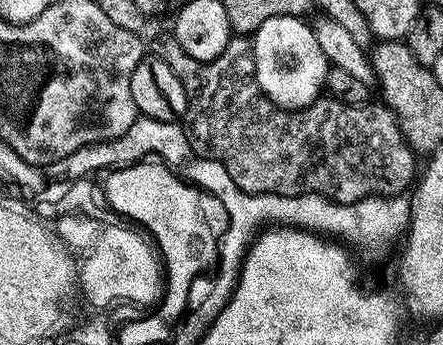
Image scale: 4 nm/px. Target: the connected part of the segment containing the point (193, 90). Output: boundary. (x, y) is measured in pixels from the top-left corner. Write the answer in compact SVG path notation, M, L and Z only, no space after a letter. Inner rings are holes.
M172 32L154 39L152 46L150 42L150 50L155 57L162 59L166 64L170 64L174 76L178 76L178 80L182 80L182 88L186 92L186 104L188 105L182 119L182 125L188 131L188 142L192 145L192 151L196 153L198 158L209 158L222 164L226 168L226 172L230 172L230 180L234 180L234 184L238 184L238 188L242 188L242 192L247 194L277 194L278 196L294 196L295 198L299 194L323 194L324 197L330 198L334 202L357 202L369 196L401 195L408 185L408 189L413 185L414 179L417 177L417 155L413 154L411 148L406 144L400 126L396 123L396 115L387 106L383 104L347 106L331 96L321 96L312 105L303 106L301 110L286 110L283 106L275 106L264 95L262 88L256 81L256 58L252 55L252 43L247 37L234 36L226 44L224 51L209 62L194 60L194 56L190 56L184 51L182 44L178 44L175 33ZM236 126L240 126L240 142L236 142Z

